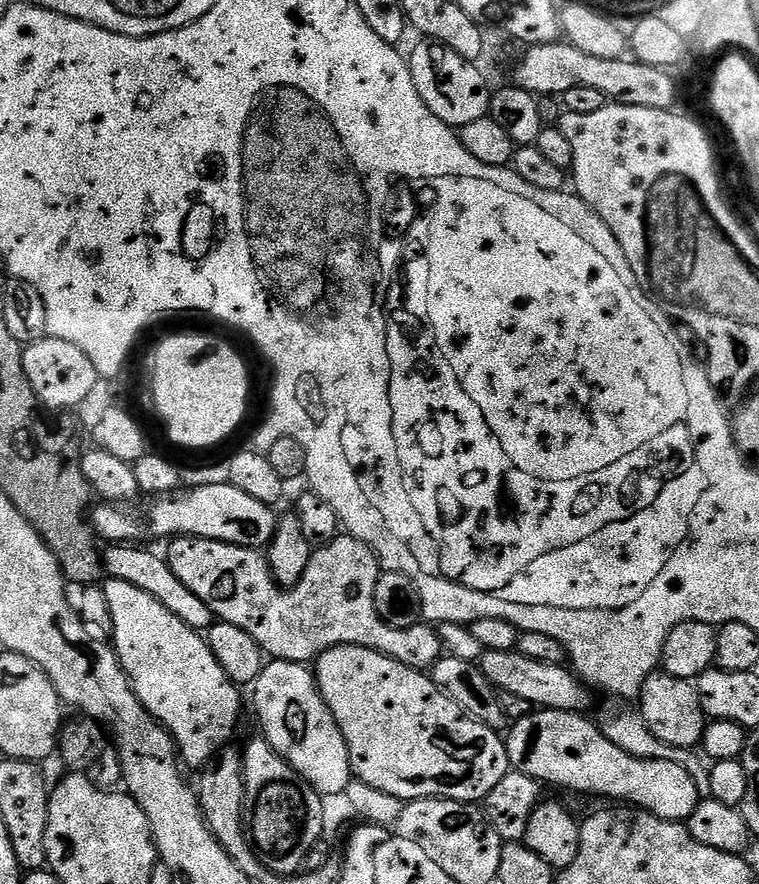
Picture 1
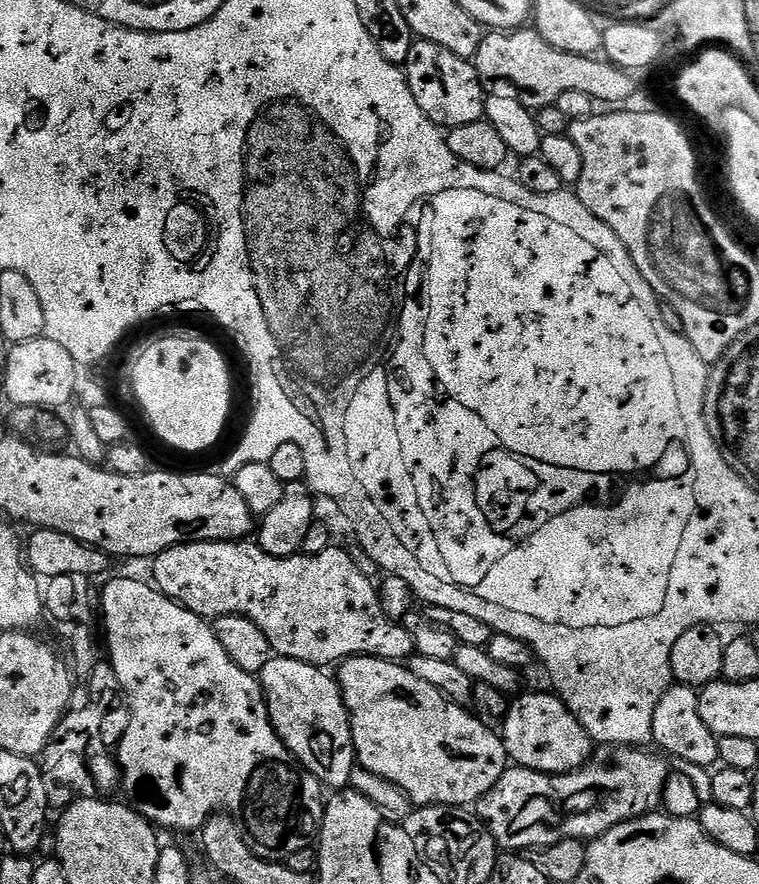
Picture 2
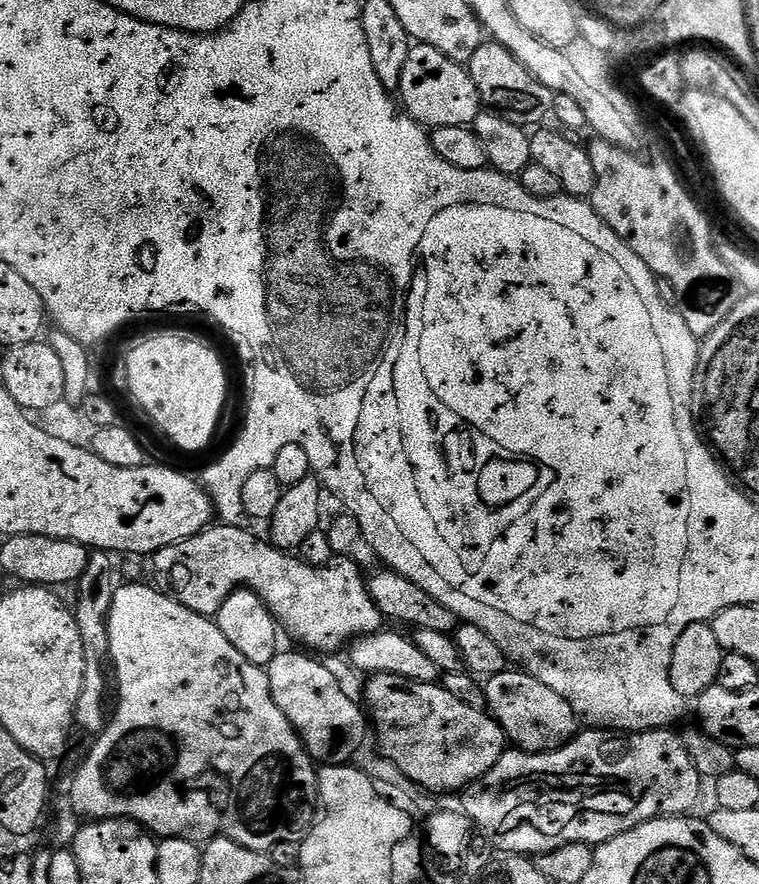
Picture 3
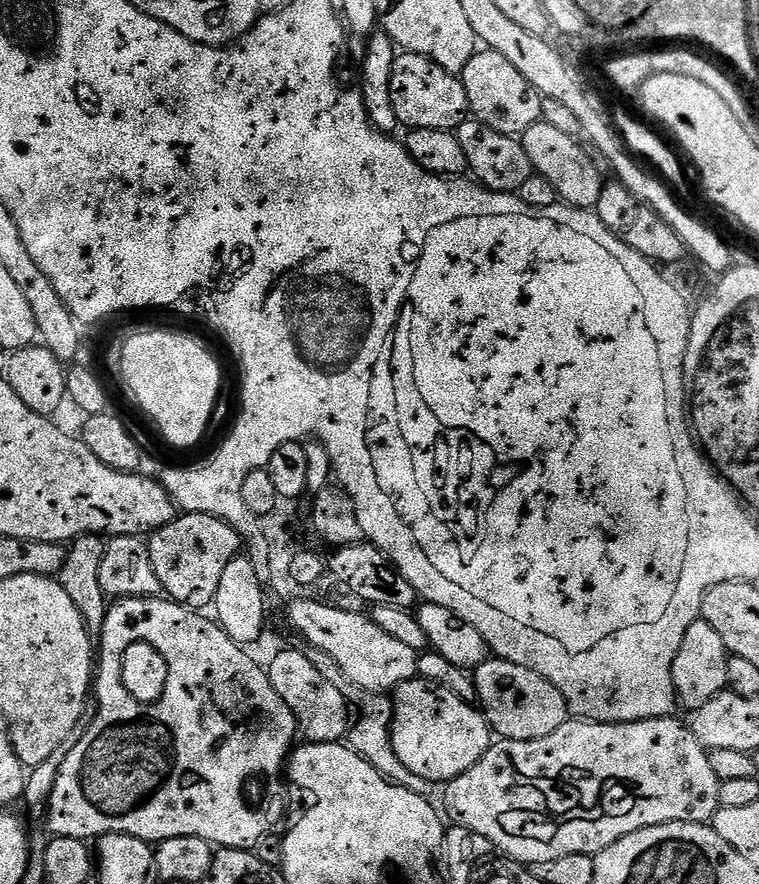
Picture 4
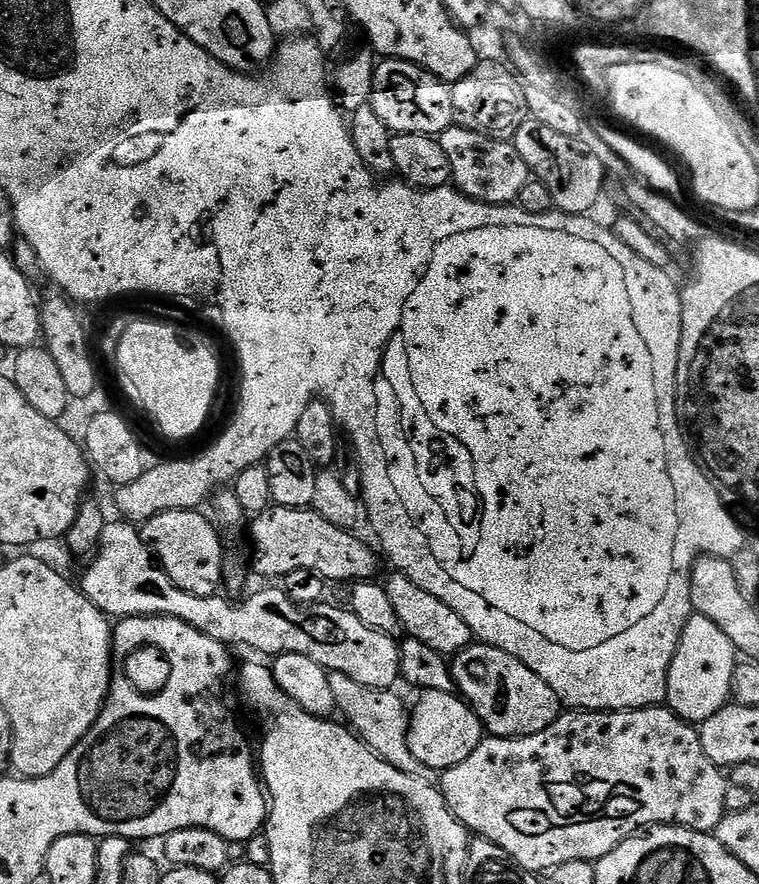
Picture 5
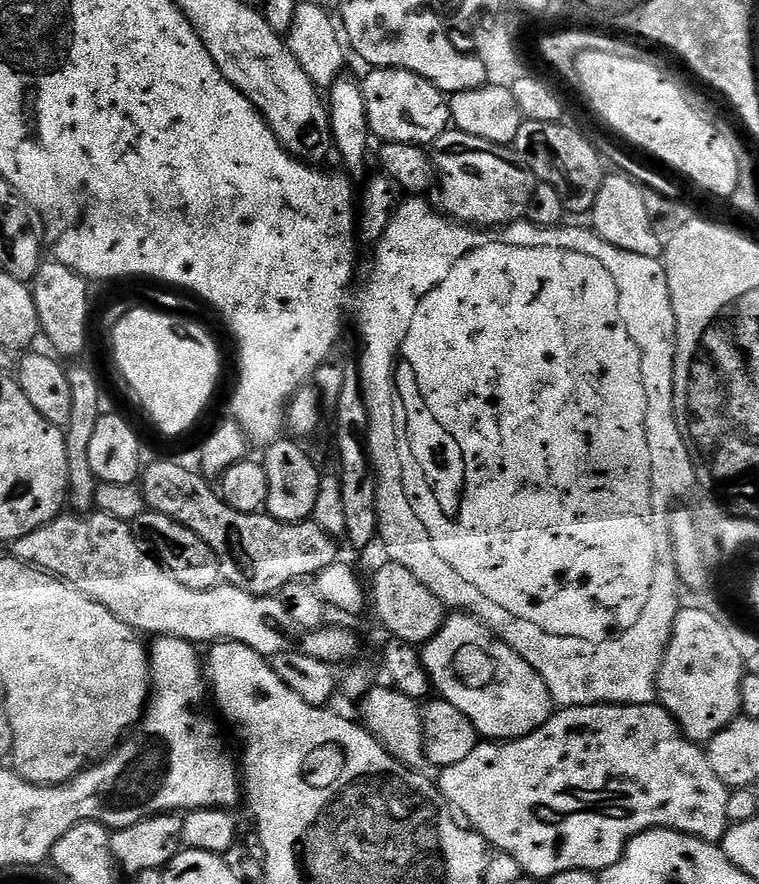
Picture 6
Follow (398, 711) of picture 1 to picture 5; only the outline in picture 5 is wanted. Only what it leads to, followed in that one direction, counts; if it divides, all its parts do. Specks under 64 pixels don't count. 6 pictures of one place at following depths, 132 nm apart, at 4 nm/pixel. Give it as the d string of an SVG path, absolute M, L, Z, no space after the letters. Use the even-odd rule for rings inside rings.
M425 691L411 709L408 722L408 745L410 754L422 762L422 766L433 768L438 774L443 774L447 768L466 762L470 754L474 754L480 741L485 739L484 725L476 716L471 704L465 702L455 691L429 692Z

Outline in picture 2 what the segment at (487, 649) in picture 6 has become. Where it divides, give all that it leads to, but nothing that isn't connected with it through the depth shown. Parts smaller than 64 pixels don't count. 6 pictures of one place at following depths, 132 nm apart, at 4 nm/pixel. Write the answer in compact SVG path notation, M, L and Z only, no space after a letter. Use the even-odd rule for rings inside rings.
M528 692L511 701L508 715L502 720L504 749L508 751L509 761L517 768L553 774L575 772L577 768L583 768L593 755L594 741L559 696L548 692Z

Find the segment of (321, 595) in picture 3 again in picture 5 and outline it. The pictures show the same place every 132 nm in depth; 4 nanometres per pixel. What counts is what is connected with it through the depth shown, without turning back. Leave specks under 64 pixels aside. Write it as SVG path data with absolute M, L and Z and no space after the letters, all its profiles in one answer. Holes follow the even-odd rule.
M179 508L173 512L159 512L157 516L150 518L138 528L142 542L152 553L153 560L171 578L174 586L198 598L217 595L226 576L221 533L217 525L202 513L203 511L187 508Z

